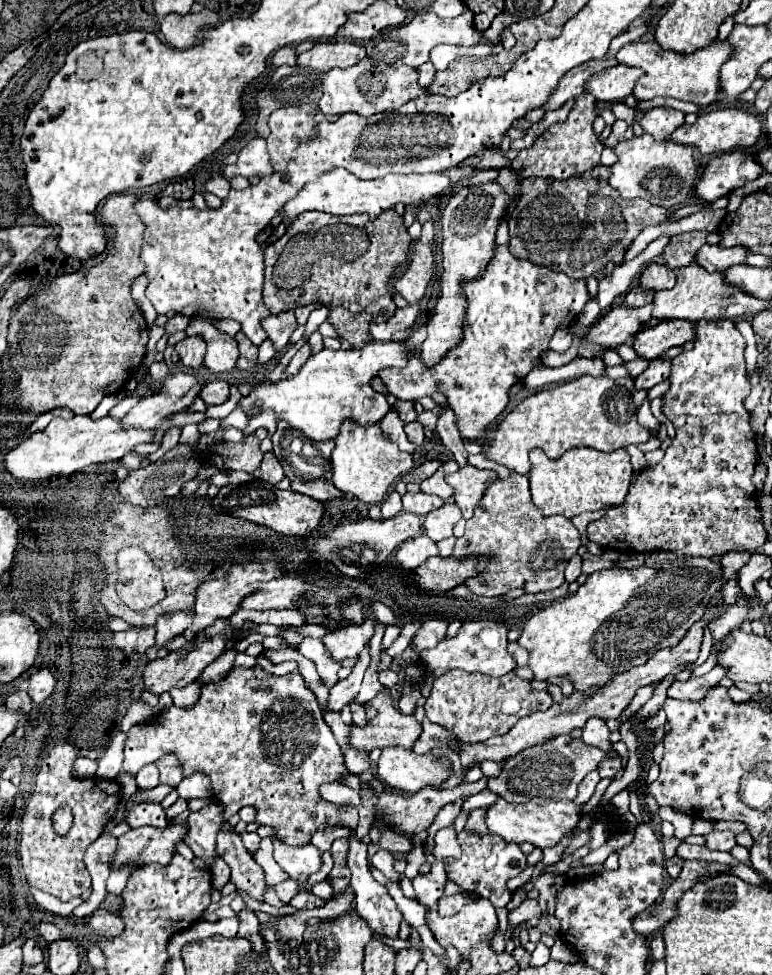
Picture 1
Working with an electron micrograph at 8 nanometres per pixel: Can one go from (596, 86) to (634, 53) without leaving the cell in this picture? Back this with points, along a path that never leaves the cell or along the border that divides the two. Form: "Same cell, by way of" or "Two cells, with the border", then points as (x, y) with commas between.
Two cells, with the border (618, 63), (642, 70), (642, 76), (635, 82), (635, 87), (633, 88), (632, 95)

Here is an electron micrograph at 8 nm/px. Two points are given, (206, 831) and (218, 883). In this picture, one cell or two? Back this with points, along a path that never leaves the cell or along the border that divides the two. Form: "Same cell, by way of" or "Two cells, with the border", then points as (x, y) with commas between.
Two cells, with the border (210, 867), (212, 866), (212, 863), (214, 862), (214, 859), (217, 855)

